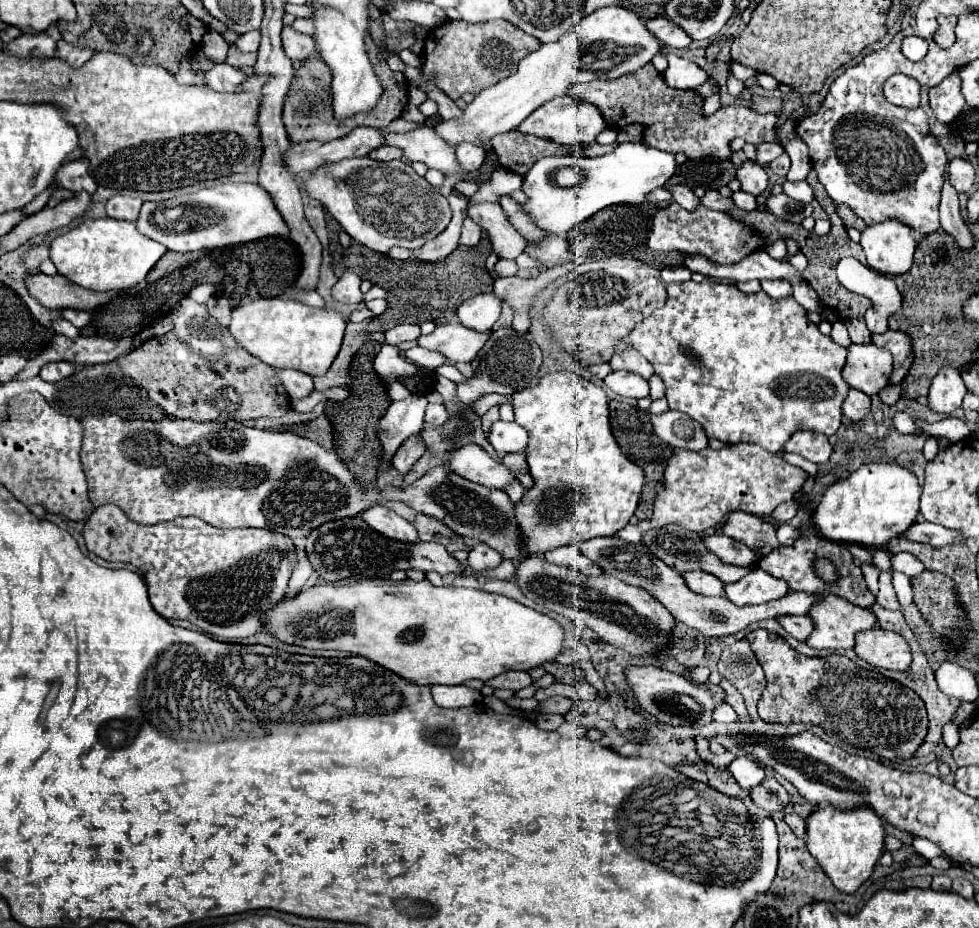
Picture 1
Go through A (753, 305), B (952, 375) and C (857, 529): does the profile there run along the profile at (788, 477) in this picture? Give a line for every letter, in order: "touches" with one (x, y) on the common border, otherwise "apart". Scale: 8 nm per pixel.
A: touches (756, 444)
B: apart
C: apart

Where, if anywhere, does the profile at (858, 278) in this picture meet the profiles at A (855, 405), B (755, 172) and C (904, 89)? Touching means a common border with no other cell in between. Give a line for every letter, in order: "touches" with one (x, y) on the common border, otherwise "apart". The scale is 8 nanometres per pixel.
A: apart
B: apart
C: apart

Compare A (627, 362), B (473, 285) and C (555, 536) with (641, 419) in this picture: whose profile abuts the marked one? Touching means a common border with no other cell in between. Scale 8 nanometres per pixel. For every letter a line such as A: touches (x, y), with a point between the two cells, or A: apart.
A: apart
B: apart
C: touches (627, 456)

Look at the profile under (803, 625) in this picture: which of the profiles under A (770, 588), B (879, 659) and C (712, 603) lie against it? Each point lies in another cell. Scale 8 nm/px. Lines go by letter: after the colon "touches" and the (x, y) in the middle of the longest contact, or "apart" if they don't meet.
A: apart
B: apart
C: touches (792, 614)

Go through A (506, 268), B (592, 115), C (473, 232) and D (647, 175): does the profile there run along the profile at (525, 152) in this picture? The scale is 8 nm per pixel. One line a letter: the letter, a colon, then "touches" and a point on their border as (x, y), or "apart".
A: apart
B: touches (542, 138)
C: apart
D: touches (541, 158)

